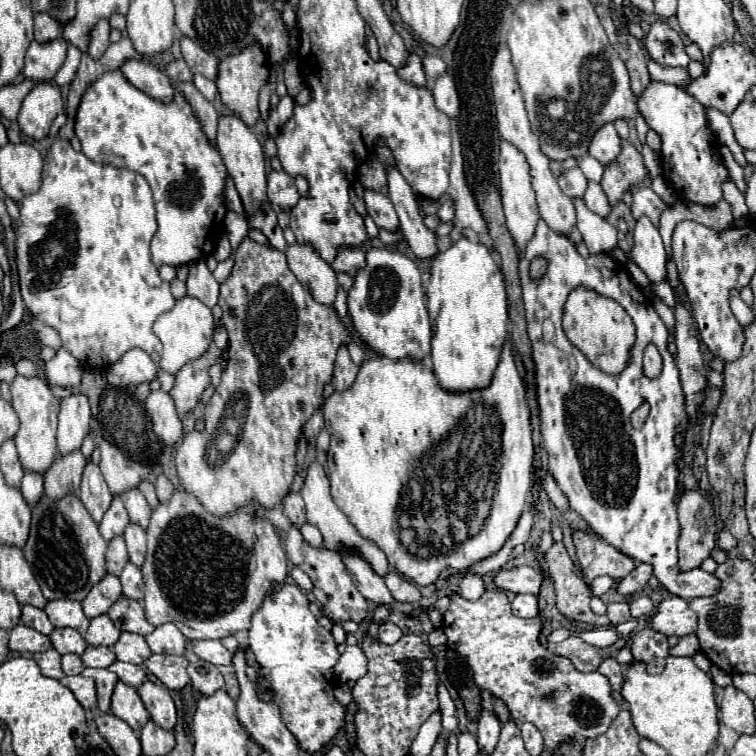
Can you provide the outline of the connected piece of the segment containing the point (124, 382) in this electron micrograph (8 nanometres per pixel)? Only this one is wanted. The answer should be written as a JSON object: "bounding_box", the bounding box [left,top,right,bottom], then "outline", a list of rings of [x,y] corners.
{"bounding_box":[107,348,159,388],"outline":[[[133,348],[119,362],[109,366],[107,380],[110,385],[119,388],[131,386],[131,384],[139,386],[143,382],[149,384],[157,380],[157,372],[159,368],[153,362],[153,358],[141,348]]]}

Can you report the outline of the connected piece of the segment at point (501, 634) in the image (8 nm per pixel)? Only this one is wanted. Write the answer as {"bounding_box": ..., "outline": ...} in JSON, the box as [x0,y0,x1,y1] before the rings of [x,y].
{"bounding_box":[443,588,619,754],"outline":[[[501,588],[485,590],[485,594],[475,602],[469,602],[461,596],[453,596],[443,616],[443,630],[447,634],[447,646],[451,650],[457,650],[457,654],[467,660],[473,672],[475,686],[481,690],[489,690],[495,698],[503,700],[515,722],[535,724],[545,738],[545,750],[549,754],[555,754],[561,742],[587,740],[587,738],[597,738],[605,734],[611,722],[615,720],[615,716],[619,714],[619,704],[611,698],[611,686],[603,674],[579,672],[571,664],[571,660],[555,656],[549,648],[545,648],[539,640],[541,628],[543,628],[541,618],[525,620],[525,618],[513,616],[507,594]]]}

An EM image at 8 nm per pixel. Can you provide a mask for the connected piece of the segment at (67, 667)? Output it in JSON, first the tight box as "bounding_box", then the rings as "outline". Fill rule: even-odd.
{"bounding_box":[61,654,85,674],"outline":[[[65,654],[61,662],[63,662],[63,672],[65,674],[81,674],[83,668],[85,668],[77,654]]]}

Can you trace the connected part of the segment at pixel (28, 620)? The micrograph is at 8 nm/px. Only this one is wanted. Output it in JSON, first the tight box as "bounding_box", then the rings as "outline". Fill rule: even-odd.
{"bounding_box":[21,604,53,636],"outline":[[[25,604],[25,606],[23,606],[21,622],[23,622],[25,626],[29,626],[29,628],[33,628],[33,630],[41,632],[41,634],[45,634],[45,636],[49,636],[49,634],[53,632],[53,624],[49,622],[47,614],[45,614],[43,610],[35,608],[35,606],[29,606],[29,604]]]}

